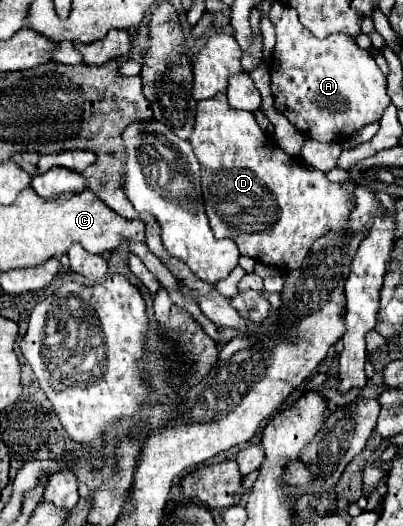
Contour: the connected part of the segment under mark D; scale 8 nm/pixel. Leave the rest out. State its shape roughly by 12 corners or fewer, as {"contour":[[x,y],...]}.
{"contour":[[225,93],[189,141],[217,239],[293,271],[351,193]]}

